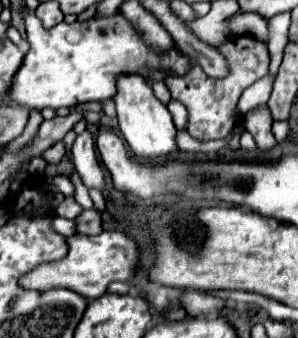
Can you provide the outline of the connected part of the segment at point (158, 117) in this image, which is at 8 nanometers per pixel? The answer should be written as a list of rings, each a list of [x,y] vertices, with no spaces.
[[[136,73],[120,75],[118,81],[116,81],[114,103],[116,103],[120,131],[122,131],[126,143],[130,145],[130,149],[136,157],[150,159],[150,161],[160,161],[160,159],[168,157],[170,151],[178,149],[176,141],[174,141],[176,127],[172,123],[172,115],[168,113],[166,105],[162,105],[154,97],[152,87],[148,85],[148,81],[142,75],[136,75]]]

